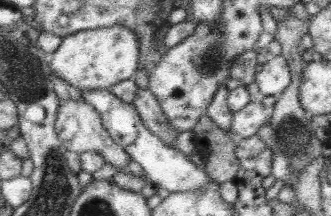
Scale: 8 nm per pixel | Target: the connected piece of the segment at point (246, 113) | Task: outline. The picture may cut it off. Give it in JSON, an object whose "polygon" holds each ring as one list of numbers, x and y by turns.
{"polygon":[[254,98,243,109,234,112,231,129,241,138,251,137,257,130,270,121,270,111,261,103,261,98]]}

